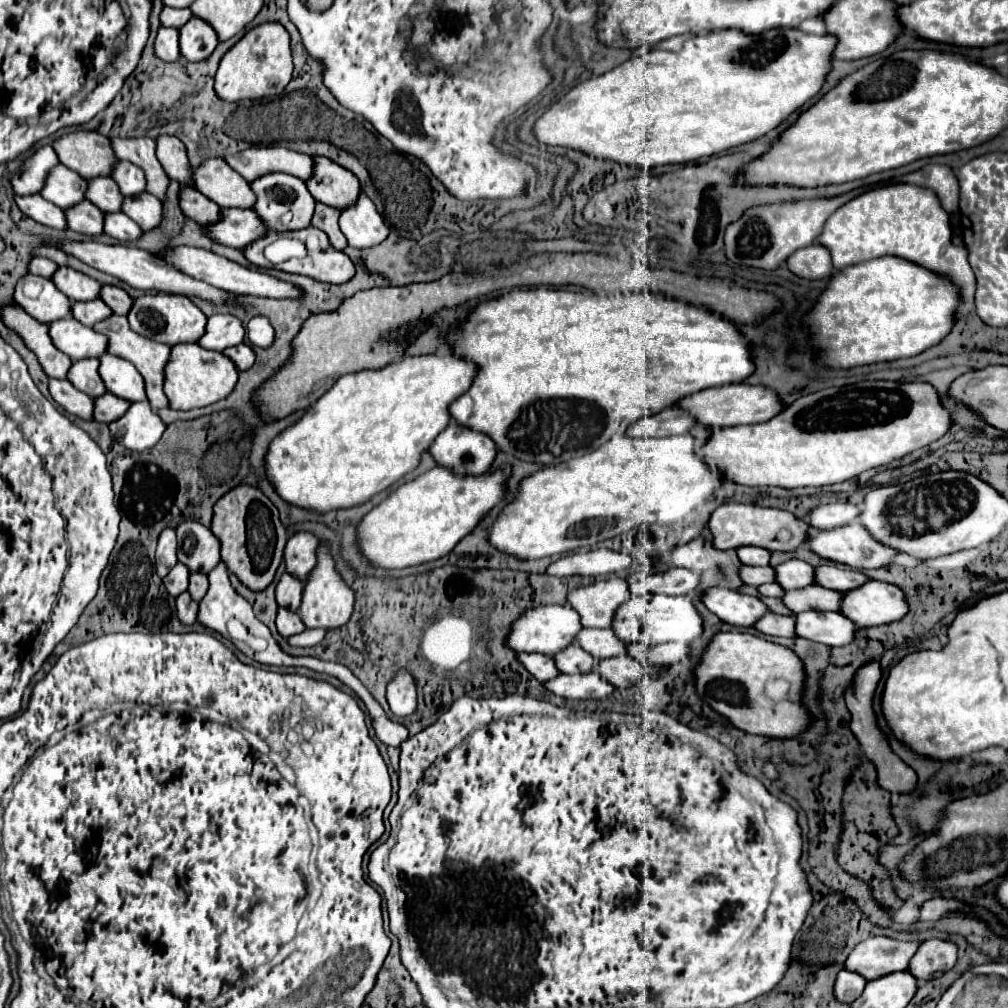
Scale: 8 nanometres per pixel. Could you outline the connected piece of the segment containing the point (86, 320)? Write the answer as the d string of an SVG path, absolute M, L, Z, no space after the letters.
M100 299L74 301L72 307L70 307L70 313L76 321L80 321L82 325L88 325L88 327L92 327L96 321L102 321L104 317L112 315L112 311Z

